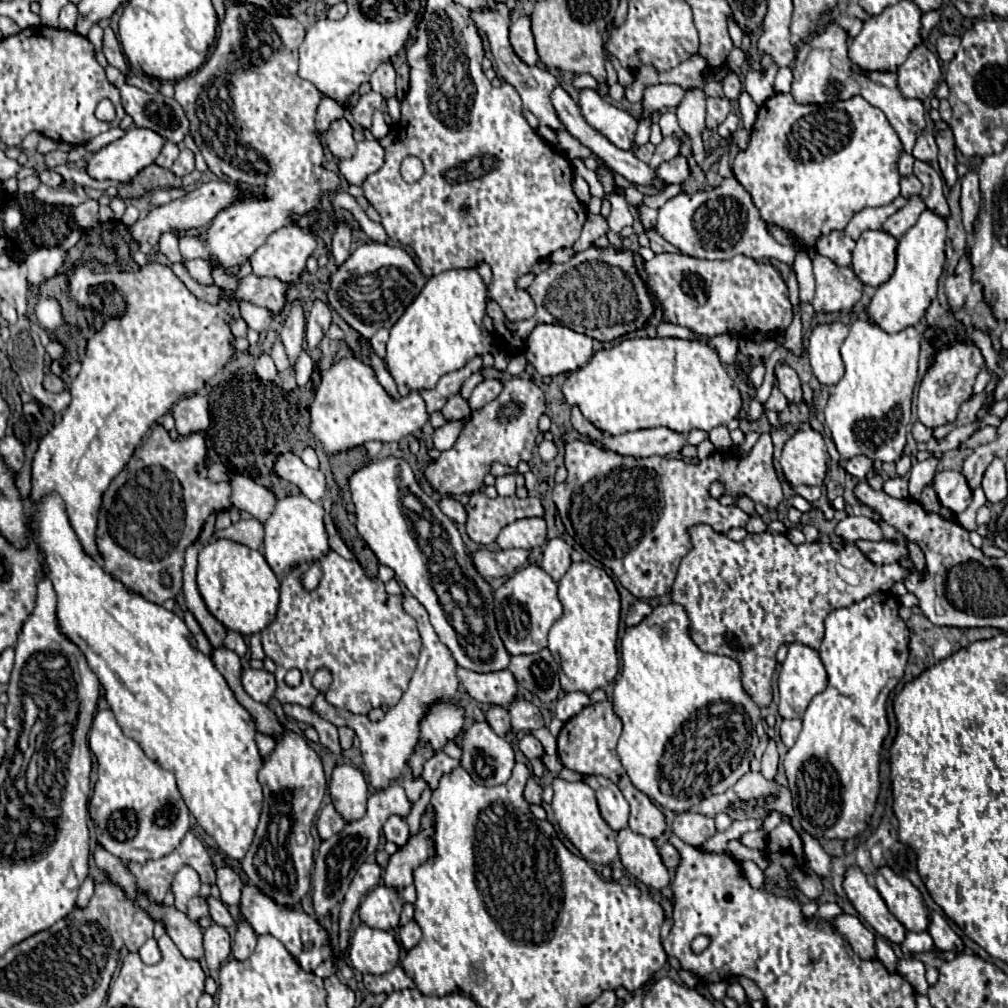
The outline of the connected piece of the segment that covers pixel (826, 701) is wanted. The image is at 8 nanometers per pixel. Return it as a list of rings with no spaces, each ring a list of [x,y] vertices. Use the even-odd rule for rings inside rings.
[[[878,591],[858,603],[852,603],[850,607],[834,609],[824,621],[826,635],[820,647],[820,657],[828,671],[828,687],[810,701],[802,719],[802,733],[784,757],[784,769],[796,817],[800,819],[804,831],[808,831],[812,837],[856,837],[866,829],[870,815],[874,811],[880,793],[880,751],[884,739],[890,733],[886,701],[894,687],[902,681],[904,667],[910,655],[910,631],[904,619],[898,615],[898,611],[898,597],[892,593]]]

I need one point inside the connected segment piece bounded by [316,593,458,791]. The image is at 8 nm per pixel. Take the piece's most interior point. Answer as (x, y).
(386, 745)

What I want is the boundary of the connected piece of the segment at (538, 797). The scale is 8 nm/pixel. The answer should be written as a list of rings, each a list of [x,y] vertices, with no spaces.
[[[528,779],[526,789],[524,789],[524,797],[526,797],[528,803],[540,805],[540,803],[542,803],[542,787],[540,787],[534,779]]]

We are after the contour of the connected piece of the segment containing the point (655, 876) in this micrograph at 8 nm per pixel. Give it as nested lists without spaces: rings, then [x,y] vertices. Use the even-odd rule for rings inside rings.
[[[630,827],[618,831],[618,849],[622,865],[638,881],[652,889],[662,889],[670,881],[670,873],[662,863],[660,851],[652,839],[634,833]]]

